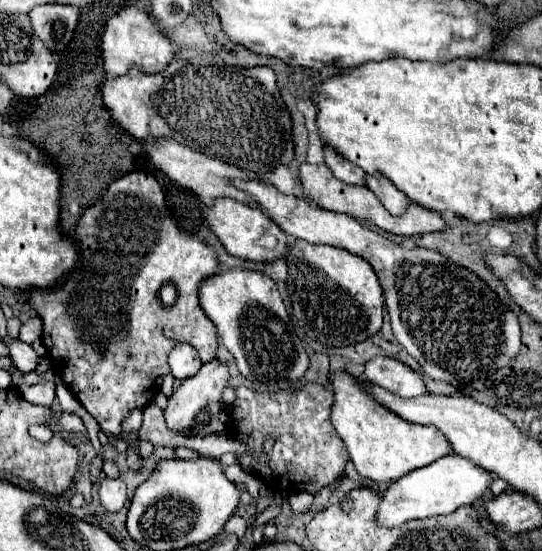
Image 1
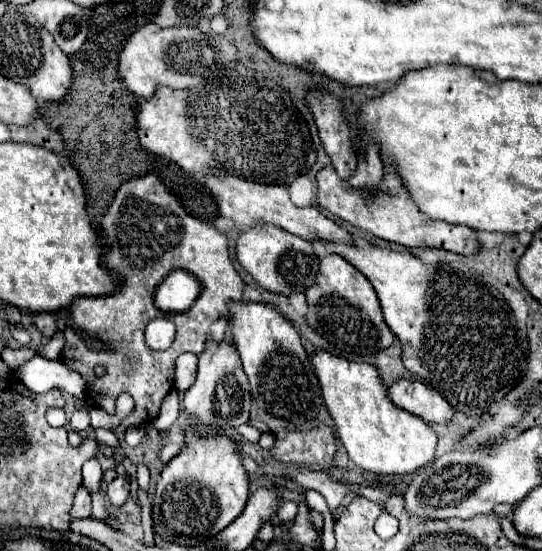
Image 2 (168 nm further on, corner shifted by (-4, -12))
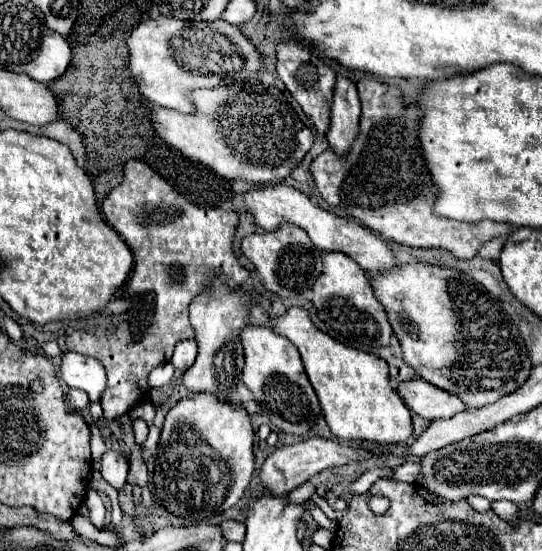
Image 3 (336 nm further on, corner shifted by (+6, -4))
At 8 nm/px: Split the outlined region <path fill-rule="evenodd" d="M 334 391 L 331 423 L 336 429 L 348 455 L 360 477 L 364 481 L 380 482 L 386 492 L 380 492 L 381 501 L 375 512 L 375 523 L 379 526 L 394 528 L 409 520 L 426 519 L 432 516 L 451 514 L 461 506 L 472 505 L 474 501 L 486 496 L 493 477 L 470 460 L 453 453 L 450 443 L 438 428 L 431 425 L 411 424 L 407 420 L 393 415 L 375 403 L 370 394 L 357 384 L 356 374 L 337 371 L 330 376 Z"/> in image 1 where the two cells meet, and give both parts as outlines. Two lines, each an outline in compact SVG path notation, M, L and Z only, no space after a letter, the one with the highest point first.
M337 371L330 379L335 395L331 423L364 481L380 482L384 487L453 453L446 436L438 428L411 424L375 403L373 397L357 384L356 374Z
M455 453L449 454L384 486L383 490L386 492L380 492L381 501L375 512L375 523L382 527L394 528L409 520L451 514L459 507L472 505L474 501L486 496L492 481L490 472Z

